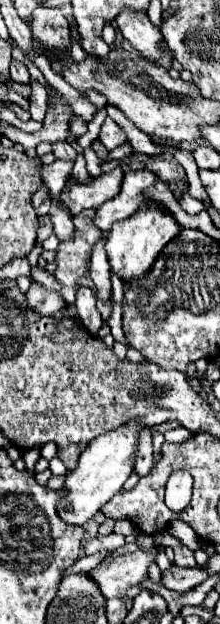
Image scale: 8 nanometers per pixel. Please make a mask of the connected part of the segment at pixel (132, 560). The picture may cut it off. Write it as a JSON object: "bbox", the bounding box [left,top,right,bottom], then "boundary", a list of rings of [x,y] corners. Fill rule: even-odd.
{"bbox":[90,547,160,599],"boundary":[[[152,547],[150,551],[138,549],[134,553],[116,557],[110,565],[98,565],[90,571],[90,575],[92,579],[96,579],[106,599],[124,597],[128,589],[140,587],[148,579],[148,567],[156,561],[158,553],[160,547]]]}

